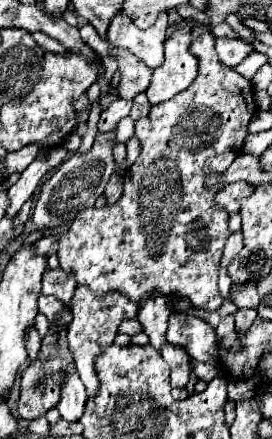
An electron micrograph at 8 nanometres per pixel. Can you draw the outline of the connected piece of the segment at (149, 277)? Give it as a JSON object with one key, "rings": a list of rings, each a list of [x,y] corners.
{"rings":[[[204,31],[200,37],[196,37],[196,39],[190,43],[190,51],[192,51],[192,55],[196,55],[196,59],[198,59],[198,77],[196,77],[196,81],[192,81],[192,85],[190,85],[188,89],[184,89],[182,93],[174,95],[174,97],[168,99],[166,103],[152,107],[146,117],[142,117],[142,119],[136,121],[136,133],[134,133],[134,137],[140,141],[142,149],[140,149],[138,159],[134,161],[134,165],[132,165],[132,167],[126,171],[126,175],[124,175],[124,193],[122,193],[122,197],[120,197],[114,205],[104,205],[104,207],[100,207],[100,209],[82,211],[82,213],[74,219],[74,223],[70,225],[70,229],[68,229],[68,231],[60,237],[60,241],[58,241],[58,259],[60,259],[62,271],[70,273],[70,275],[76,279],[78,285],[86,285],[86,287],[92,291],[92,295],[96,295],[96,297],[100,297],[100,295],[104,295],[104,293],[108,293],[108,291],[118,291],[120,295],[124,295],[124,297],[140,303],[144,295],[162,293],[164,297],[178,295],[178,297],[182,297],[182,299],[188,299],[188,301],[194,303],[196,307],[202,307],[202,309],[208,309],[208,311],[218,309],[218,307],[222,305],[222,301],[224,301],[224,299],[220,297],[220,293],[218,293],[218,283],[216,283],[216,279],[218,279],[218,265],[220,265],[222,249],[224,249],[224,243],[226,243],[226,239],[228,239],[228,235],[230,235],[230,233],[228,233],[228,213],[222,211],[222,209],[218,209],[218,207],[212,203],[214,193],[210,193],[210,191],[204,189],[204,173],[208,173],[208,171],[218,171],[218,173],[222,173],[224,169],[230,167],[230,163],[236,159],[236,155],[240,155],[238,151],[242,149],[242,143],[244,143],[244,139],[246,139],[246,135],[248,135],[248,121],[252,119],[252,115],[254,115],[254,111],[256,111],[254,87],[252,87],[252,81],[244,79],[236,69],[224,67],[224,65],[220,63],[220,59],[216,59],[214,37],[212,37],[210,31]]]}

